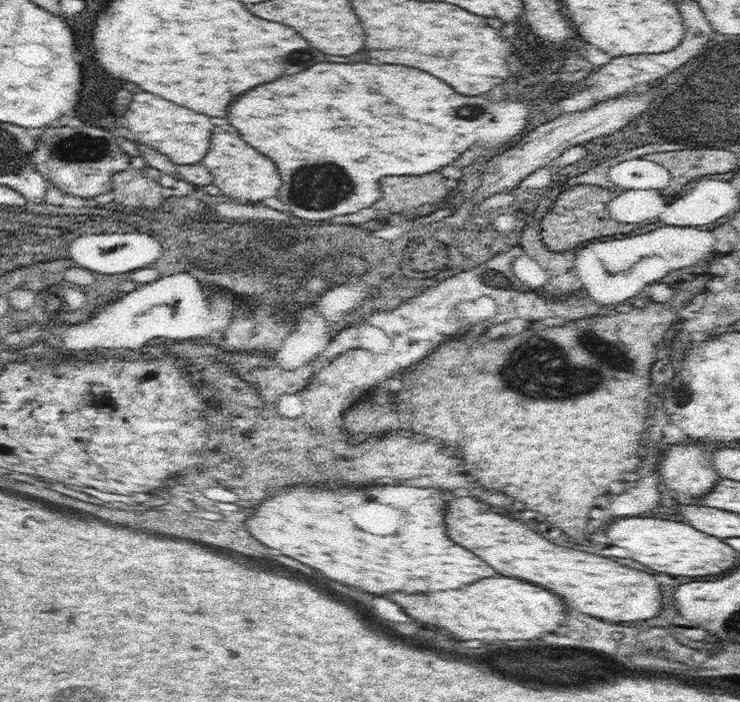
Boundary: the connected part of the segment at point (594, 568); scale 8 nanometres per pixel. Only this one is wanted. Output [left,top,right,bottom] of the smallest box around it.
[444,497,662,622]

